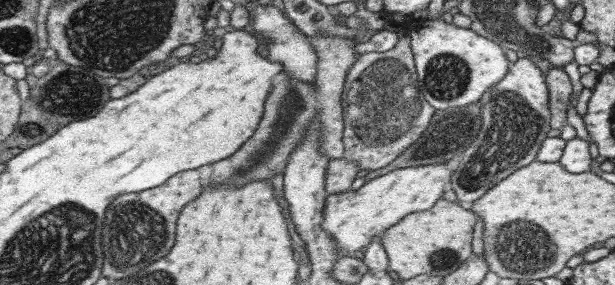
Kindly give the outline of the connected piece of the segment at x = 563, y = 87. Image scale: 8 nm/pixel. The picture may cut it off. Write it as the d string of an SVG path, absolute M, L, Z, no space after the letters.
M564 67L548 71L545 80L549 89L549 109L551 129L563 129L567 125L566 112L572 95L572 82Z

